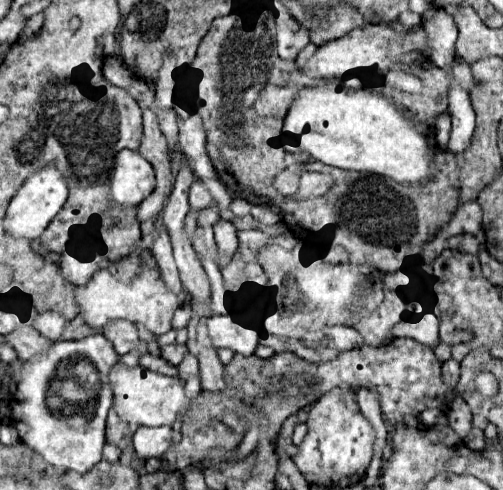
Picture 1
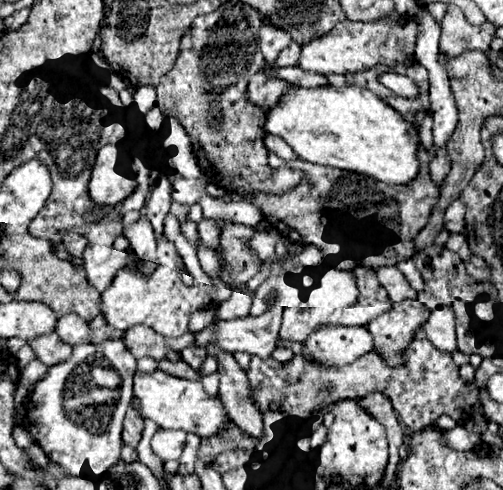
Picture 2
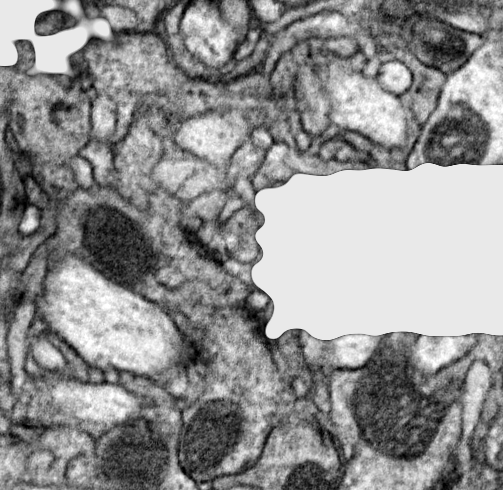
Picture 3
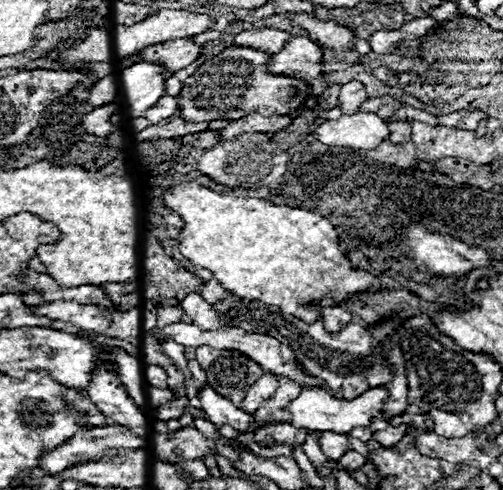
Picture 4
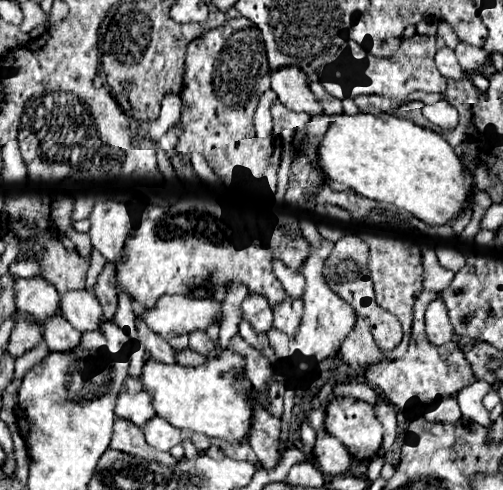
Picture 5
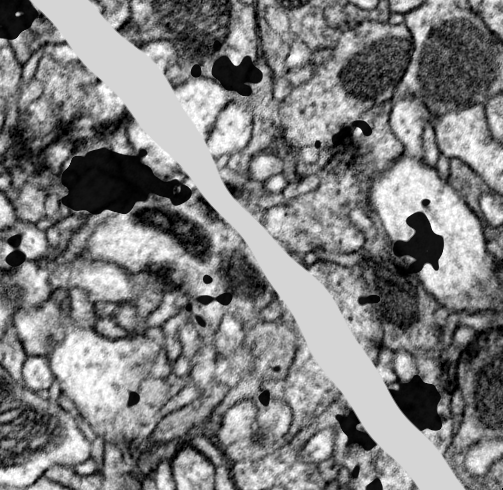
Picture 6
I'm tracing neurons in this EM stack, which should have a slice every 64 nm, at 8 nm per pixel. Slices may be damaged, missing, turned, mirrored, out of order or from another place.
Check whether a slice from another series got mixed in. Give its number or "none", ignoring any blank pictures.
4

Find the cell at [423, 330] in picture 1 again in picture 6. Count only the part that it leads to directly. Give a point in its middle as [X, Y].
[317, 450]

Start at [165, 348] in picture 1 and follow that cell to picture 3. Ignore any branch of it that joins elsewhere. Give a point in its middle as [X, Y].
[344, 151]

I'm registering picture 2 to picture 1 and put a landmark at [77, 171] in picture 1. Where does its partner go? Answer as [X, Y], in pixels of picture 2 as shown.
[60, 168]

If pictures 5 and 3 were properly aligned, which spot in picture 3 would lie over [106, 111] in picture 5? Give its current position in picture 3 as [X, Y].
[345, 429]

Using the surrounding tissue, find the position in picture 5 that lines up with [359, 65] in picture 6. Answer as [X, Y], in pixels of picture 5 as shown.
[225, 74]

